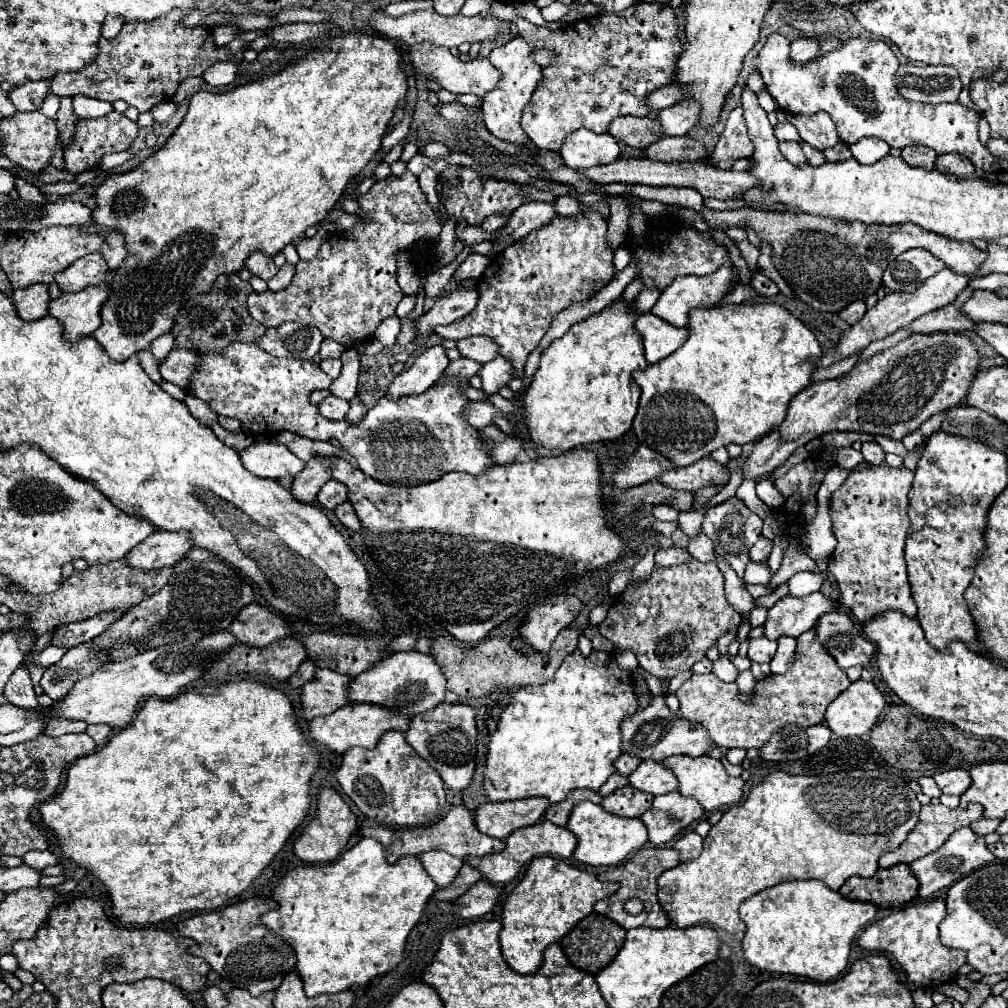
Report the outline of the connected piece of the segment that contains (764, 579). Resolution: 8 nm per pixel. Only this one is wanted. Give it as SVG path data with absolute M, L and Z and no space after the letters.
M749 562L743 580L745 580L747 584L763 584L763 586L767 586L769 580L771 580L771 572L769 572L769 568L767 568L765 564L761 564L761 562Z

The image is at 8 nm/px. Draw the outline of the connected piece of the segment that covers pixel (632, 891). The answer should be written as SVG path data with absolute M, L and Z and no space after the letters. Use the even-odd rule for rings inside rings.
M645 846L641 850L635 852L635 856L631 860L627 860L625 864L619 864L603 874L599 874L597 878L599 880L615 880L619 882L619 890L615 894L611 894L609 898L603 898L595 904L595 912L601 914L601 916L607 916L611 918L613 922L617 922L621 928L625 930L631 930L631 928L639 928L639 926L647 926L647 928L667 928L669 926L669 918L667 914L663 914L661 906L657 904L657 878L661 872L673 868L679 864L679 854L677 850L673 848L661 848L661 846ZM629 898L639 898L645 908L641 914L637 916L631 916L623 910L623 904L629 900Z

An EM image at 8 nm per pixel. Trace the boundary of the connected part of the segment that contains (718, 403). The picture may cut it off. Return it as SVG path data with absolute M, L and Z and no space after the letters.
M729 304L729 306L689 310L689 330L691 330L691 334L687 336L687 340L685 340L685 344L681 348L677 348L673 354L659 360L657 364L649 364L645 370L639 370L639 372L633 374L635 384L641 388L639 410L637 410L637 416L633 420L635 436L639 438L639 442L643 442L645 446L657 450L661 456L665 456L669 462L673 462L673 466L693 464L695 460L705 458L713 450L717 450L721 446L727 446L731 442L743 446L745 442L759 440L765 434L769 434L773 430L773 426L783 422L791 398L795 394L799 394L803 388L809 386L809 376L815 370L815 366L809 362L809 358L819 358L821 356L821 348L819 348L819 342L817 342L815 334L801 320L797 320L793 314L789 314L783 306L777 306L777 304Z

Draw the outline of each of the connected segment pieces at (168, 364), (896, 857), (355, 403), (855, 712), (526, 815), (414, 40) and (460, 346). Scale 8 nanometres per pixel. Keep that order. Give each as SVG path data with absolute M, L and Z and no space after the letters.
M177 346L167 354L167 358L159 364L159 372L163 380L173 382L181 388L187 388L193 376L197 356L189 354L189 350L177 350Z
M933 804L921 806L921 810L919 810L919 822L917 822L915 830L909 832L909 838L895 852L887 852L887 854L883 854L879 858L879 868L891 868L895 864L911 864L913 860L917 860L917 858L921 858L921 856L925 856L929 852L939 850L943 846L943 842L955 830L959 830L963 826L969 826L973 820L979 820L981 816L983 816L983 806L981 804L969 804L969 808L965 808L965 810L963 808L951 810L951 808L943 806L943 804L937 804L937 806L933 806Z
M355 396L349 404L351 404L351 408L349 408L345 420L347 420L349 424L359 424L359 422L365 418L365 414L367 414L367 406L361 402L359 396Z
M857 680L827 706L825 724L839 738L863 736L875 726L883 708L881 692L871 682Z
M529 798L513 802L487 802L481 804L475 814L475 826L481 834L505 840L513 830L525 828L541 820L547 810L547 798Z
M433 8L423 10L423 12L405 14L401 18L393 18L393 16L385 14L385 12L377 12L377 14L373 14L371 22L373 22L375 30L379 30L381 34L385 34L389 38L403 40L407 46L431 40L437 46L453 48L453 46L459 46L463 42L473 44L473 42L485 42L485 40L499 40L499 36L501 36L501 32L499 32L501 22L497 18L493 18L493 16L473 16L473 18L467 18L467 16L461 16L461 14L457 14L457 16L441 16Z
M485 336L463 338L463 340L457 342L457 350L461 352L461 356L475 360L477 364L485 364L485 362L497 358L497 344L493 344Z

